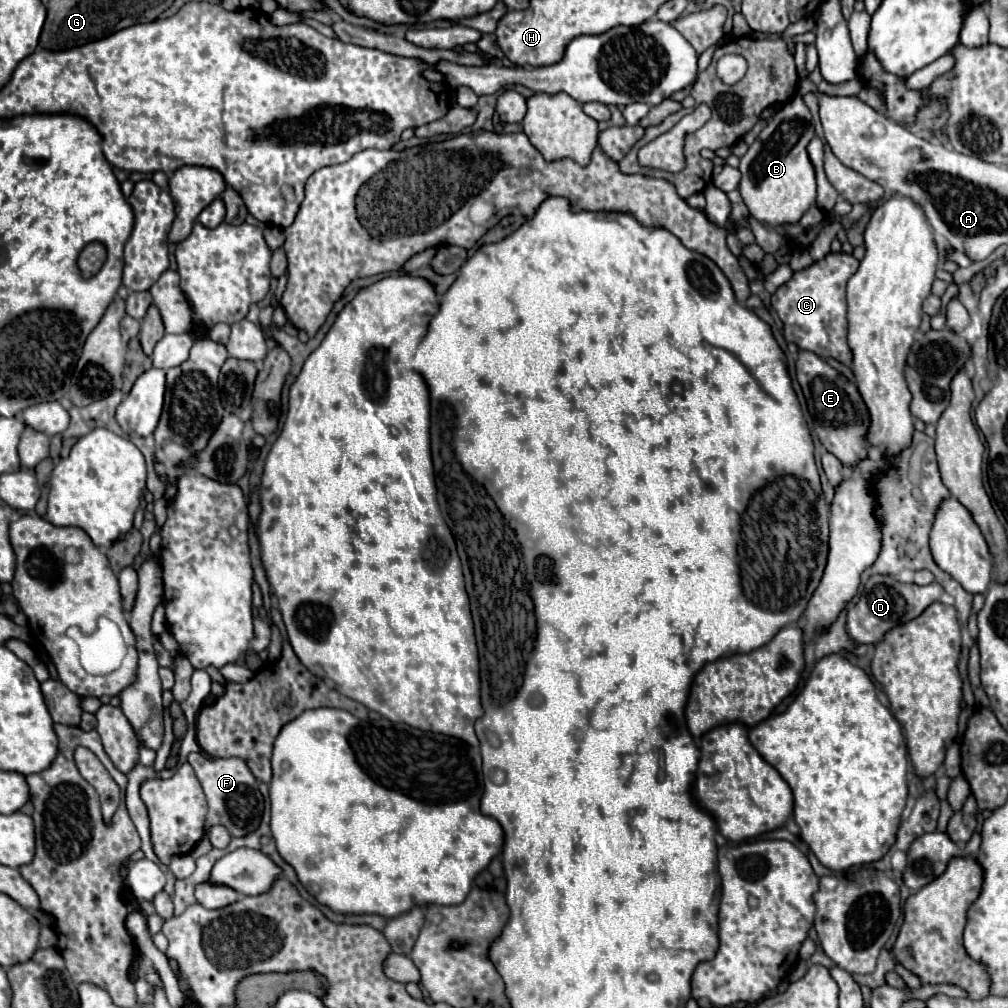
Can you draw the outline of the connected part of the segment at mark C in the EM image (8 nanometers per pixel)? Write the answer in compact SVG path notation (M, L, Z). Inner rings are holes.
M830 252L822 260L814 262L812 266L808 266L800 272L794 272L792 278L772 294L770 302L772 302L772 308L776 310L778 318L784 324L782 332L784 332L786 342L794 342L800 350L816 352L822 358L834 358L846 366L852 364L852 352L846 342L846 328L848 328L848 322L846 322L846 282L852 278L852 274L858 270L858 266L860 266L860 262L852 254Z

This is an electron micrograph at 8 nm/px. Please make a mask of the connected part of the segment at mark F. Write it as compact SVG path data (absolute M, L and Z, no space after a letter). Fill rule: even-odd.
M192 752L188 756L190 766L194 768L202 790L208 800L208 816L204 830L208 832L212 826L224 826L232 836L252 834L262 820L264 812L264 796L258 790L258 780L250 772L248 764L242 758L210 758L204 752Z

